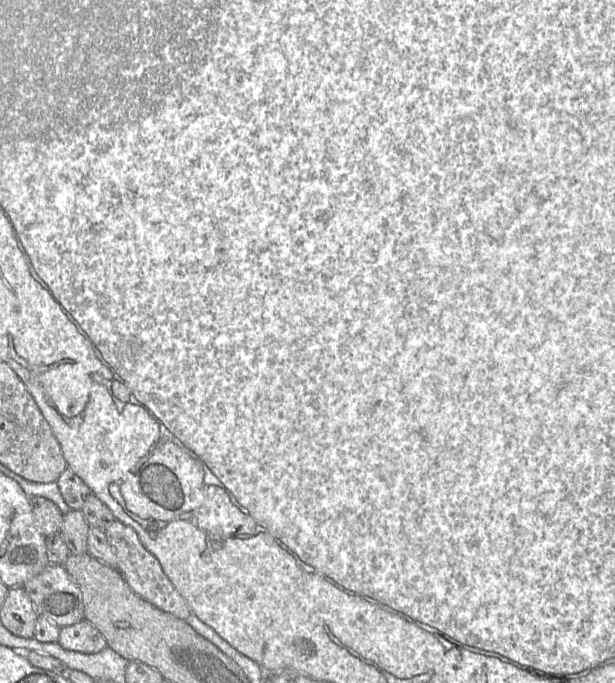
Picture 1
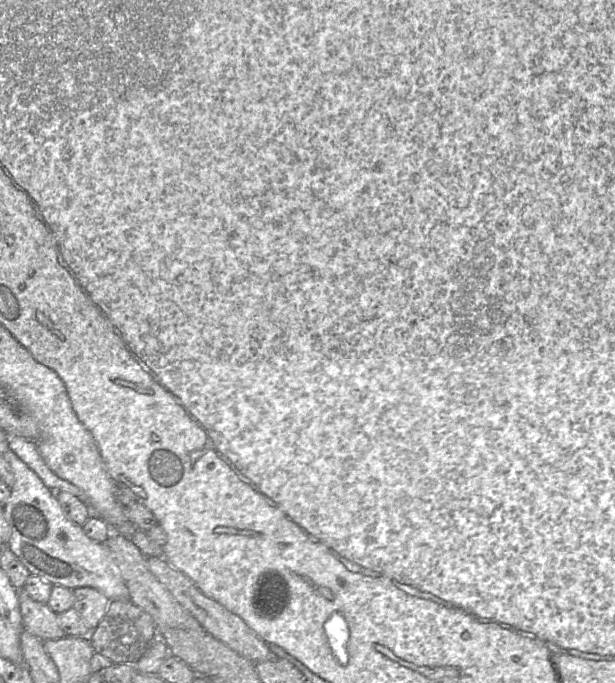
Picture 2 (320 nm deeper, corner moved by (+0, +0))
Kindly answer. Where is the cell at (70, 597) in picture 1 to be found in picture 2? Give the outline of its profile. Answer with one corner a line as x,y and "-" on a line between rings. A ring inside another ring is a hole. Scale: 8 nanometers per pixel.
91,587
74,589
73,594
73,609
80,614
89,630
94,630
105,615
111,600

